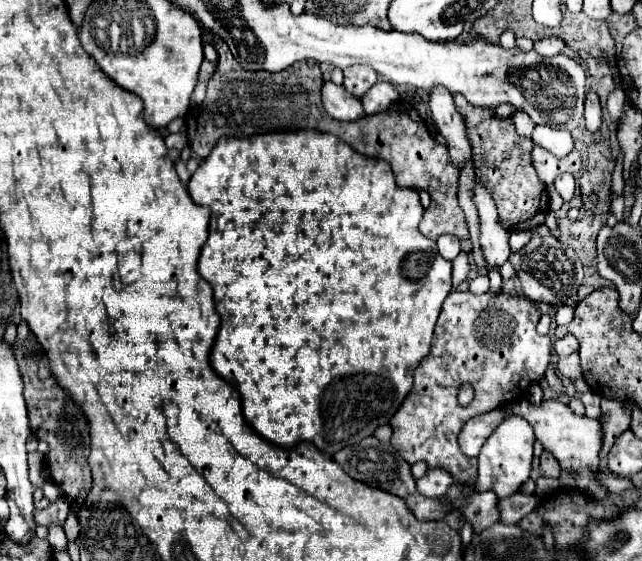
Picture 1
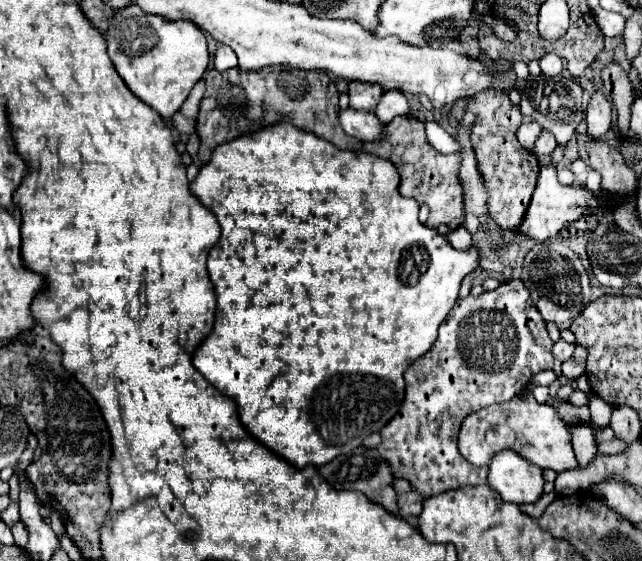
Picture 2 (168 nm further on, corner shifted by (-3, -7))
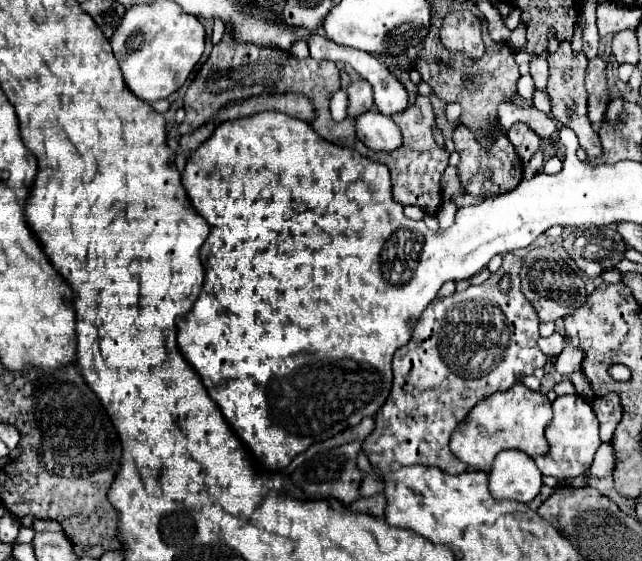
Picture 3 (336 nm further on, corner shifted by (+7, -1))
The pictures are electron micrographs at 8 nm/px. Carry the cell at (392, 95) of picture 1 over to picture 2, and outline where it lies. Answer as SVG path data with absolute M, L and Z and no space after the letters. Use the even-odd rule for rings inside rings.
M388 90L384 92L378 108L376 108L376 116L382 124L388 124L392 118L396 116L404 116L410 112L410 106L408 106L408 100L402 92L396 92L396 90Z

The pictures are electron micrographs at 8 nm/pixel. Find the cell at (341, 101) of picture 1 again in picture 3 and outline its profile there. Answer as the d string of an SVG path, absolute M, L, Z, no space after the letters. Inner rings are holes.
M376 110L358 116L356 130L358 138L372 150L390 152L402 146L402 132L394 124L394 120L384 114L378 114Z

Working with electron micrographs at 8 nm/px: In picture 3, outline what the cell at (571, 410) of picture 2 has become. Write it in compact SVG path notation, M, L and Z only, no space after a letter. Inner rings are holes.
M578 394L558 396L554 400L552 408L554 408L554 418L546 426L546 440L548 440L550 450L546 454L534 458L534 462L538 464L538 468L544 476L554 476L558 480L578 478L592 464L592 458L594 458L598 446L602 444L598 438L598 420L594 416L594 410L590 408L590 404Z

